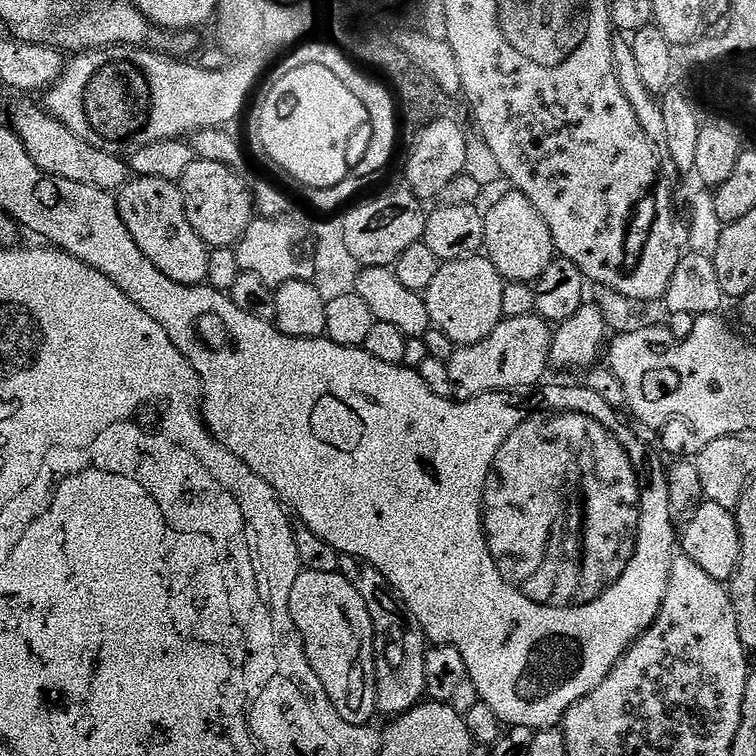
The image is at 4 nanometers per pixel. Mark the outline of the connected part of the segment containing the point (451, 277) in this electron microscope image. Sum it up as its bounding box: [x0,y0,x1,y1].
[423,254,505,346]

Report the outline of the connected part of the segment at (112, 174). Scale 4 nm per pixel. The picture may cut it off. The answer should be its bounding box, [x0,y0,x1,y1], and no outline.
[10,104,130,193]

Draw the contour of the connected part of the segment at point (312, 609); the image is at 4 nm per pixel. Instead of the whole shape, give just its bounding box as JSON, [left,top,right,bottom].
[288,571,377,725]

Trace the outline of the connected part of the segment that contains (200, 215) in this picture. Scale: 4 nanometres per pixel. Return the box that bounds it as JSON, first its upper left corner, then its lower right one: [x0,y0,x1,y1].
[178,158,254,249]

